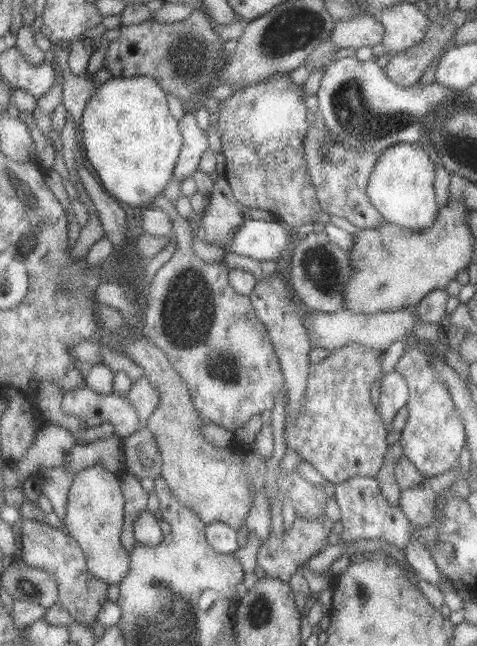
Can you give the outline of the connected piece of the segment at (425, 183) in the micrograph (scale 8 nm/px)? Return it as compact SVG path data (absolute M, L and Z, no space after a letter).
M418 143L394 144L378 155L378 159L375 161L372 171L369 173L365 196L367 196L369 204L379 212L384 222L401 226L401 228L407 228L411 232L419 232L419 230L427 228L435 220L438 211L432 188L435 169L436 166L429 160L428 151L424 145Z

